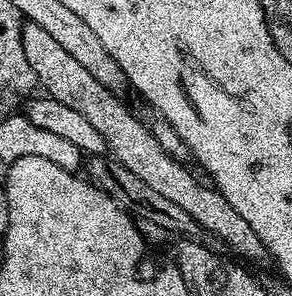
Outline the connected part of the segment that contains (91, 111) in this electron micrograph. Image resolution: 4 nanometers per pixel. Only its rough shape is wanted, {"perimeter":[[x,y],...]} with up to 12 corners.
{"perimeter":[[39,24],[21,27],[44,93],[80,112],[109,158],[222,238],[266,261],[247,220]]}

